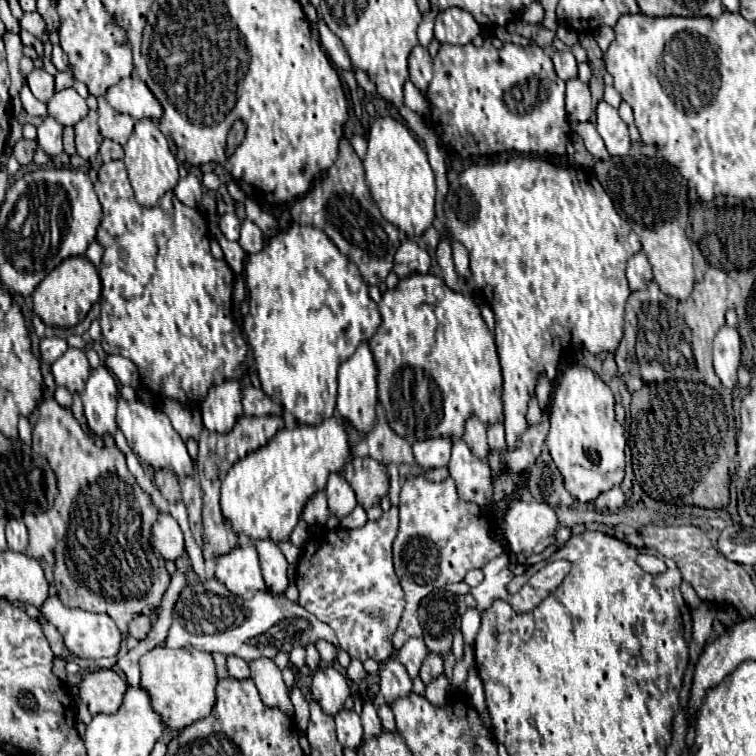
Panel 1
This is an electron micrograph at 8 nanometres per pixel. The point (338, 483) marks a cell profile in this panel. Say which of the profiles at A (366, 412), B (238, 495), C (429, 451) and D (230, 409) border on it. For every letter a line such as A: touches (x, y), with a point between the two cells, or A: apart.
A: apart
B: touches (328, 477)
C: apart
D: apart

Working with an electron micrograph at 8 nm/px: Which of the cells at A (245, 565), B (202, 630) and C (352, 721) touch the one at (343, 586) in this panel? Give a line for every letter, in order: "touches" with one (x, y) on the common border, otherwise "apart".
A: apart
B: touches (317, 618)
C: apart

